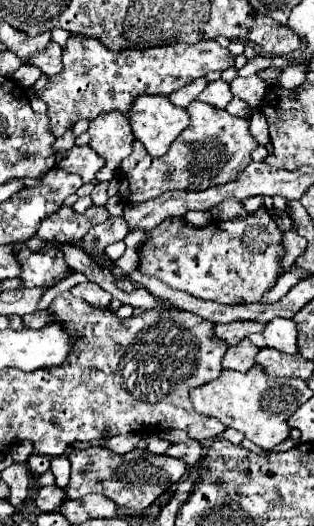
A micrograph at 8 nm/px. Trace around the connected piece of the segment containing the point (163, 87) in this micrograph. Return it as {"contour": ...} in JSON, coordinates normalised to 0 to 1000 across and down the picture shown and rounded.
{"contour":[[[220,68],[213,87],[201,91],[201,133],[175,144],[156,144],[143,167],[131,167],[118,183],[156,202],[156,247],[188,262],[252,224],[296,228],[315,217],[354,209],[385,209],[392,217],[404,217],[424,190],[449,179],[525,183],[666,137],[707,137],[736,129],[742,122],[748,118],[736,99],[697,87],[685,76],[360,99],[341,95],[322,80],[309,80],[309,72]]]}

